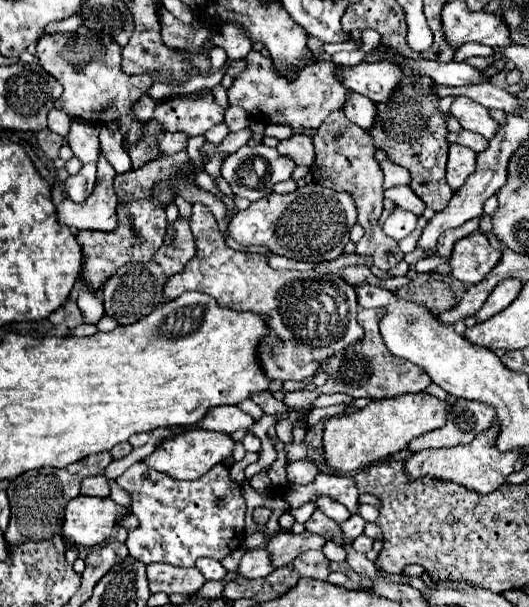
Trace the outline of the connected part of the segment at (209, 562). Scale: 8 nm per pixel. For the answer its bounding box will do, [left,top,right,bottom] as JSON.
[196,559,226,581]

